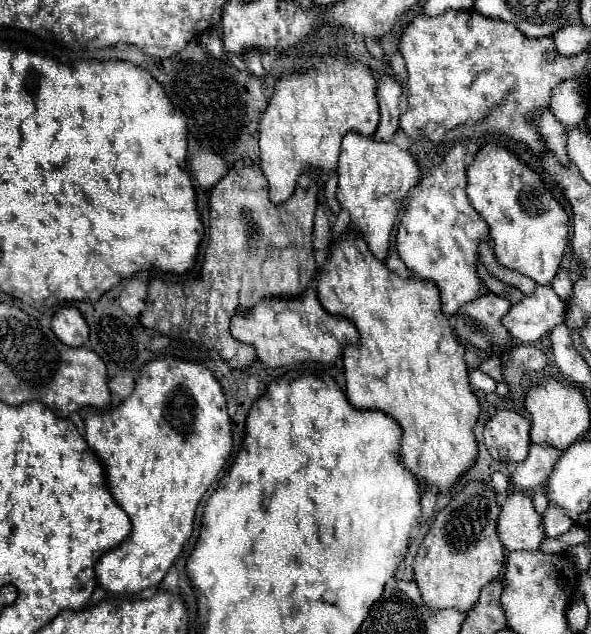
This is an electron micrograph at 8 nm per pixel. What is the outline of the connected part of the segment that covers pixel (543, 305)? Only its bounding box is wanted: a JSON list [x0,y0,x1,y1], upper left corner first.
[501,286,565,344]

